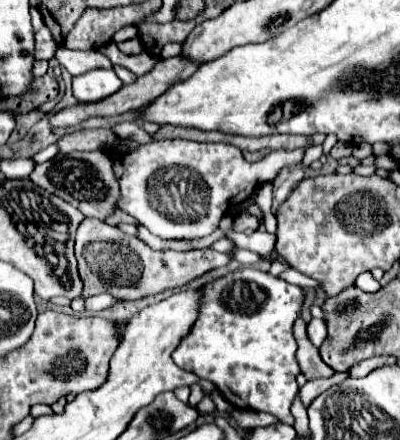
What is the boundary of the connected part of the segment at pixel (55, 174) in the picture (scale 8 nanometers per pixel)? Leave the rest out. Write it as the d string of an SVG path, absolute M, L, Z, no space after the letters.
M102 149L90 153L82 153L82 151L74 151L66 155L58 153L54 159L40 163L30 175L30 179L38 187L66 199L70 205L80 209L86 217L96 217L100 221L106 221L106 217L110 217L118 209L118 177L114 175L112 159Z

